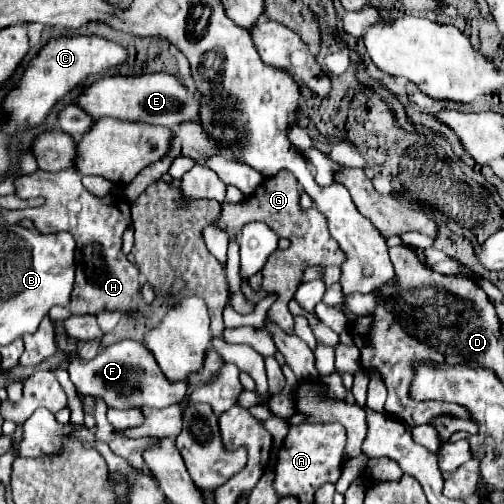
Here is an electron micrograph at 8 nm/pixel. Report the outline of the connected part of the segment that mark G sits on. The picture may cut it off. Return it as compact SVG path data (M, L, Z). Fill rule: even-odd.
M281 170L277 176L273 178L265 178L263 184L241 204L223 204L223 214L217 222L219 228L223 228L229 238L235 238L239 234L239 228L251 220L261 220L265 222L277 236L285 236L291 240L289 248L277 249L271 258L267 260L267 264L263 266L263 288L265 290L275 290L277 292L277 300L275 304L269 308L269 318L285 332L285 334L293 334L293 314L287 310L289 300L293 298L297 286L301 284L303 272L307 266L337 266L341 268L343 262L347 260L345 252L339 248L339 244L331 238L329 234L329 226L327 220L321 212L317 212L315 208L303 210L301 208L301 188L297 178L287 172Z

